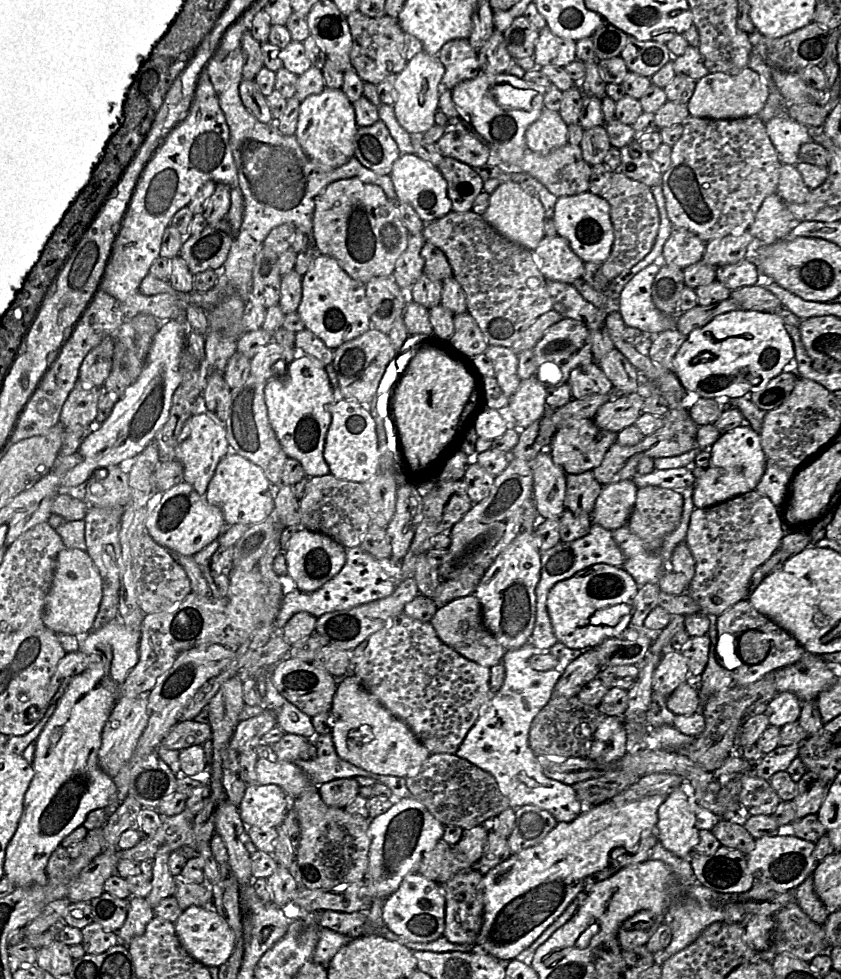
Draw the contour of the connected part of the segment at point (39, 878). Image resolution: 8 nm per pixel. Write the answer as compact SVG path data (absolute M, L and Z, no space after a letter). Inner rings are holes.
M118 617L110 621L107 625L95 632L89 632L85 636L79 637L79 651L89 655L90 664L88 668L81 674L75 676L72 681L67 686L64 694L61 696L57 702L56 709L48 720L47 724L44 726L44 729L41 731L38 739L35 742L35 755L32 761L34 776L32 781L25 793L24 805L22 815L20 817L19 823L17 825L16 831L12 836L11 840L8 843L5 852L4 860L4 873L5 876L15 887L28 887L32 885L41 885L47 883L47 862L53 851L61 844L61 841L64 837L74 831L76 828L82 826L85 822L87 815L95 810L101 808L112 809L116 805L117 798L117 788L113 781L113 778L107 775L98 764L98 751L101 746L102 731L105 723L107 722L112 710L114 709L117 701L121 696L122 685L130 672L130 670L137 664L139 659L139 643L141 638L141 631L133 630L127 627Z

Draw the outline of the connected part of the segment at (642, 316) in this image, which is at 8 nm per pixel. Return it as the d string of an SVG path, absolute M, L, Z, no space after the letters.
M661 259L648 265L623 287L618 299L618 312L626 326L649 334L676 329L677 315L660 312L651 297L651 287L661 266Z

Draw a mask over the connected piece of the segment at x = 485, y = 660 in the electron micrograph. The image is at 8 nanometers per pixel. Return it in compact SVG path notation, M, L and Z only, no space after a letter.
M474 595L454 599L438 608L430 622L442 642L482 666L490 668L501 663L507 652L485 626L481 603Z

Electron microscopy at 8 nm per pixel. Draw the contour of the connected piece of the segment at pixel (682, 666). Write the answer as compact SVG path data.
M669 648L655 668L652 680L653 692L668 697L690 678L692 677L682 653Z

